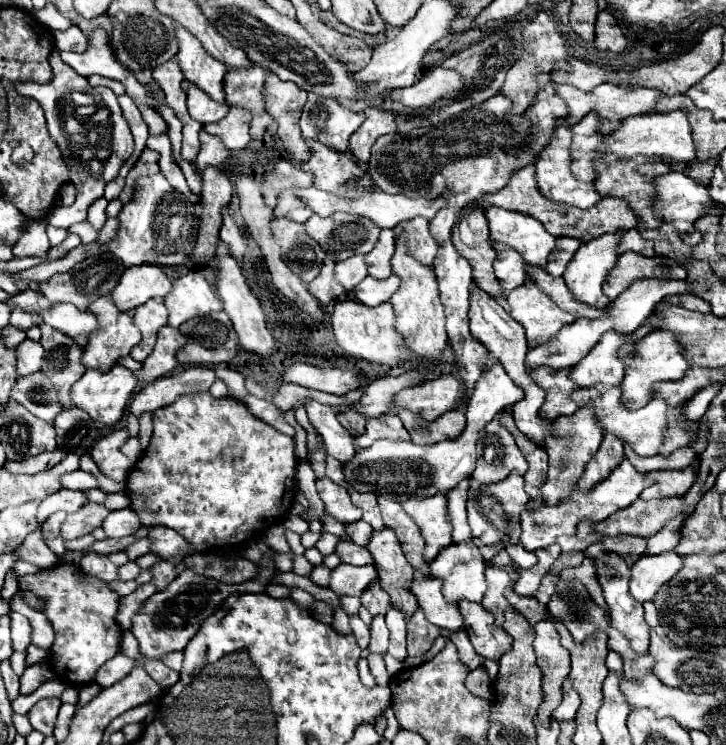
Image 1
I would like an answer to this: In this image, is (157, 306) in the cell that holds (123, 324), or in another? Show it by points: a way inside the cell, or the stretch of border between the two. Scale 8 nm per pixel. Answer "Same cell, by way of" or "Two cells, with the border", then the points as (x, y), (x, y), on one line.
Two cells, with the border (130, 355), (131, 350), (141, 341), (142, 338), (139, 329), (134, 325), (131, 313)

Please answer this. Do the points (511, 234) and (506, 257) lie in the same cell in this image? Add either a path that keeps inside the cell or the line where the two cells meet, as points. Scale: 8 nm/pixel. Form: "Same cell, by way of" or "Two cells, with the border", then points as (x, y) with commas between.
Two cells, with the border (492, 243), (503, 243), (510, 246), (521, 254), (526, 265)

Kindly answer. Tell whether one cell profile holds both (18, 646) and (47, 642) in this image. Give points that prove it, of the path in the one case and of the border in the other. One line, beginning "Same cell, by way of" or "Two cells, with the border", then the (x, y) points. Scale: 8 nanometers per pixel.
Two cells, with the border (13, 610), (20, 612), (21, 614), (23, 614), (23, 616), (26, 616), (29, 619), (32, 628), (32, 643)

